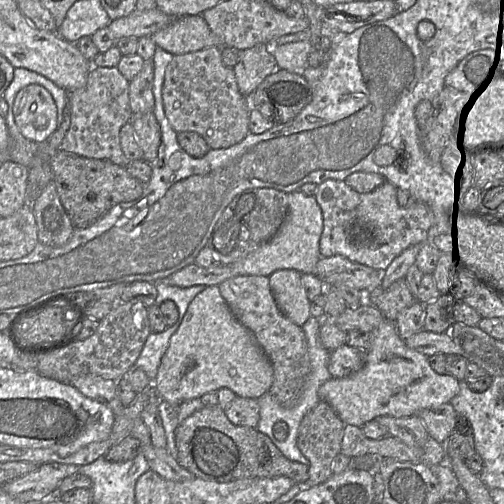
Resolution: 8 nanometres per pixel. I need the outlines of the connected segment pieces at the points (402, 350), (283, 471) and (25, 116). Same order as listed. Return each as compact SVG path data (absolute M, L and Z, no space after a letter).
M384 319L373 331L371 347L366 351L366 363L356 373L344 378L331 378L318 390L321 401L327 402L345 425L362 427L379 416L409 417L420 411L448 403L461 388L461 381L449 374L438 374L431 367L429 357L409 348L398 334L395 323Z
M218 405L203 407L185 420L175 430L177 463L195 478L226 483L246 478L287 477L296 484L306 482L309 467L287 459L256 428L231 423Z
M30 84L17 93L13 114L22 135L35 143L45 142L58 128L55 101L39 84Z

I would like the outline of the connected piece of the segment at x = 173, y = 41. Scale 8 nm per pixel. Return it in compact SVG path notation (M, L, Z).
M201 15L173 18L167 27L151 35L158 48L175 56L209 47L224 47L222 40L211 31Z

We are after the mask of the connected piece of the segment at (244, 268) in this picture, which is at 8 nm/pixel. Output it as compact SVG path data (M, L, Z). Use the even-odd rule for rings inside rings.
M300 192L288 194L288 212L286 218L278 232L265 244L246 257L232 264L237 276L269 276L273 272L281 269L293 269L301 274L314 274L314 269L322 258L319 251L319 240L323 229L322 211L314 196L305 196Z

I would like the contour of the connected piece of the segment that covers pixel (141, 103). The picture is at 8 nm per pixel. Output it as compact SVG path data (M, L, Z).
M152 59L144 60L142 70L129 85L129 102L133 115L154 112L153 82L153 61Z

